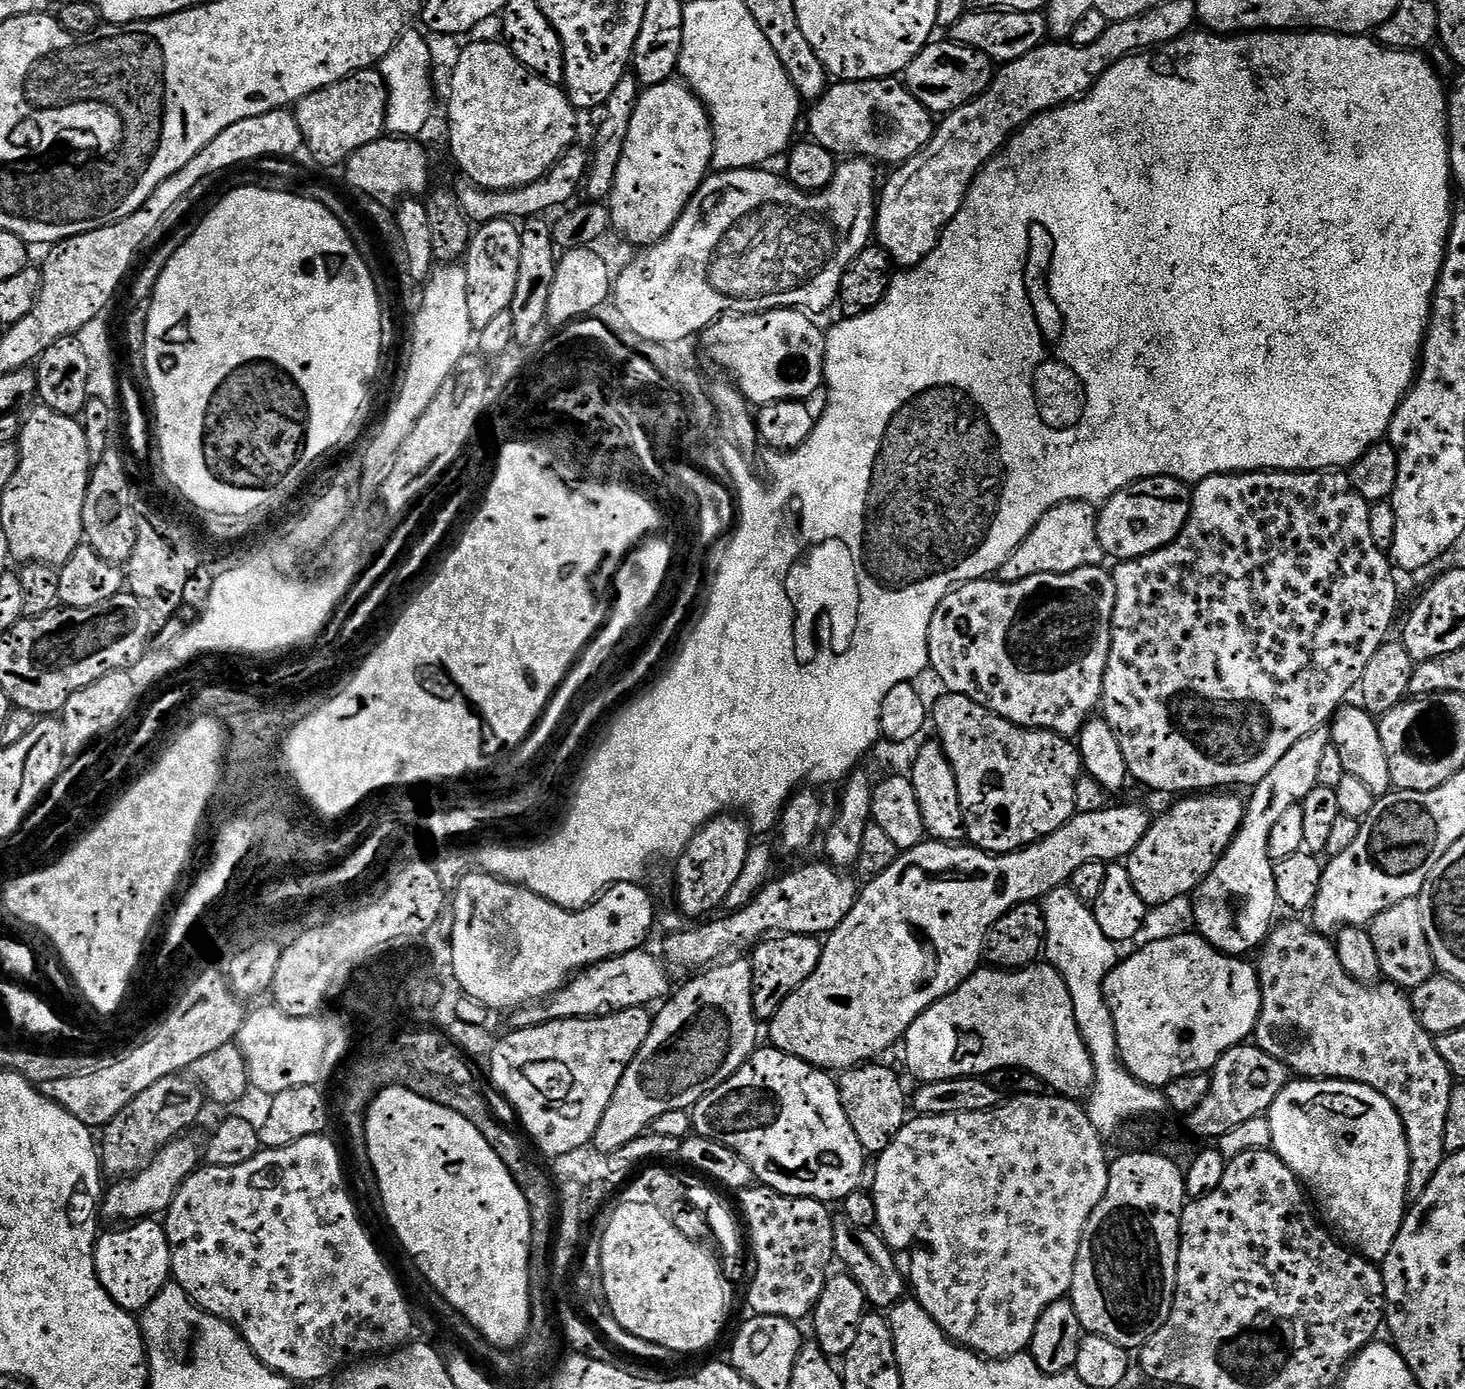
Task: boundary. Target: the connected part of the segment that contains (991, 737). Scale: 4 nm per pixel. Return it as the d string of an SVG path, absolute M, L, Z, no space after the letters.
M945 691L943 695L936 708L934 704L934 724L936 720L944 753L956 774L966 836L975 847L997 854L1016 852L1054 834L1077 815L1076 783L1082 777L1082 761L1079 747L1069 737L1012 724L957 692Z

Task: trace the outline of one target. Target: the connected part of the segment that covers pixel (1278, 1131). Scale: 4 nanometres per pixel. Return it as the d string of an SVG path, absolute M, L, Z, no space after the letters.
M1335 1078L1316 1080L1304 1085L1290 1082L1268 1109L1266 1117L1273 1135L1271 1151L1280 1156L1288 1169L1306 1182L1311 1191L1312 1188L1316 1191L1317 1198L1324 1203L1327 1223L1337 1224L1344 1231L1343 1239L1355 1251L1373 1262L1387 1261L1396 1235L1404 1224L1404 1200L1409 1199L1408 1139L1404 1124L1390 1101L1370 1086Z

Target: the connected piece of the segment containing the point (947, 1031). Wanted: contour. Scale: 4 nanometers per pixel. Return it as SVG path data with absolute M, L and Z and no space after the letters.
M981 966L972 973L968 979L959 984L949 996L943 996L937 1004L933 1004L908 1027L906 1041L908 1040L908 1068L917 1076L917 1081L929 1084L939 1080L953 1080L959 1076L979 1076L987 1077L987 1072L996 1072L999 1068L1025 1068L1028 1072L1033 1072L1040 1080L1045 1080L1049 1084L1053 1093L1069 1098L1081 1098L1088 1091L1093 1091L1096 1083L1096 1062L1094 1054L1089 1050L1088 1043L1082 1038L1078 1030L1078 1022L1074 1018L1074 1002L1070 998L1070 990L1066 986L1064 979L1059 972L1051 966L1029 966L1019 970L1001 970L996 966Z

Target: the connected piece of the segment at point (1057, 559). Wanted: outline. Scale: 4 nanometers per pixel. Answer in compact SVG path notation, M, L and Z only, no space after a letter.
M1088 502L1059 504L1056 508L1050 509L1037 522L1031 536L1020 545L1019 552L1012 557L1011 579L1025 580L1028 576L1036 574L1066 574L1079 568L1094 568L1103 565L1106 553L1098 538L1097 519L1097 509Z

